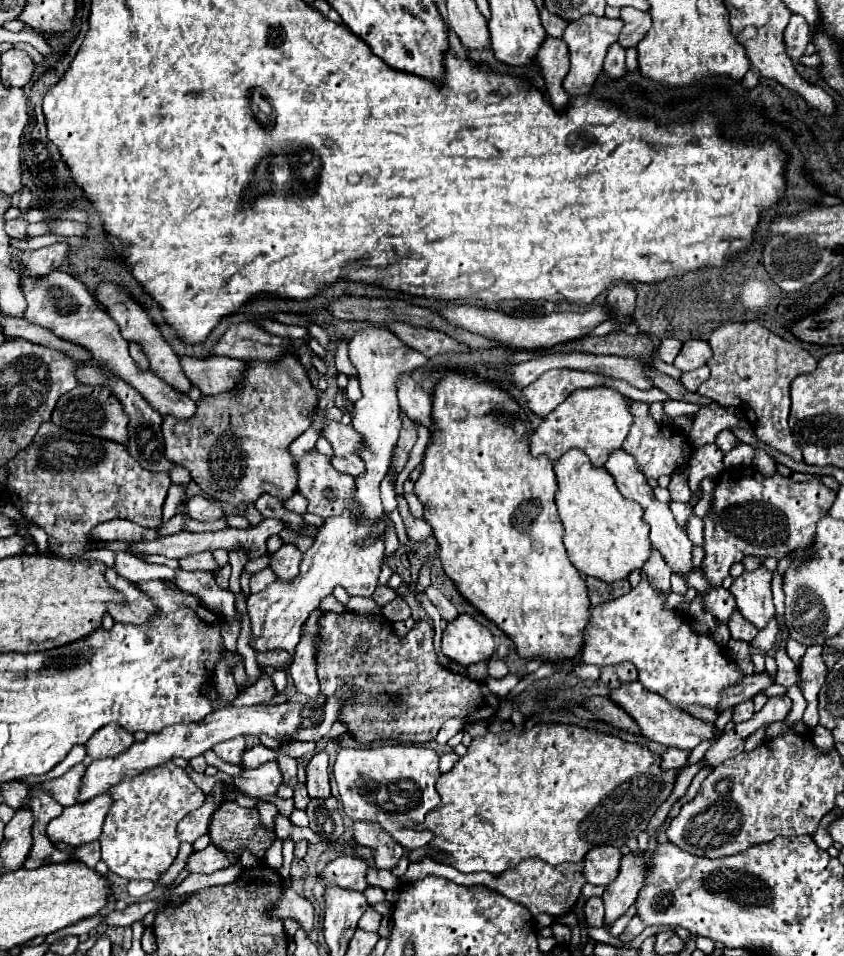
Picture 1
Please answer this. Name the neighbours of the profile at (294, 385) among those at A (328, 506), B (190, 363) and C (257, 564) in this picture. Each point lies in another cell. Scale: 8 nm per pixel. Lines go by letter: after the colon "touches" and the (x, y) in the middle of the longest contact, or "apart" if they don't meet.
A: touches (297, 476)
B: touches (233, 387)
C: apart

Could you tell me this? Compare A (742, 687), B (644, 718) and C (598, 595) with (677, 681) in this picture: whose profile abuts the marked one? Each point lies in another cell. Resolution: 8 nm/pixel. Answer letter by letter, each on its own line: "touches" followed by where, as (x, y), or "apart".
A: touches (725, 691)
B: touches (660, 695)
C: touches (612, 599)

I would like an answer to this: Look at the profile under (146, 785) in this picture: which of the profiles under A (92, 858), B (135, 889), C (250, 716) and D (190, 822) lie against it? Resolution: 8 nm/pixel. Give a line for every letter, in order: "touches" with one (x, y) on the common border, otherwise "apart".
A: touches (100, 849)
B: touches (143, 879)
C: touches (137, 773)
D: touches (184, 816)

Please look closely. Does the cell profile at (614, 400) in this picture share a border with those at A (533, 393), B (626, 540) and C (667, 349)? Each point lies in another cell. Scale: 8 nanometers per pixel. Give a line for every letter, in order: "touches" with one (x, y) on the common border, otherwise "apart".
A: touches (571, 393)
B: touches (584, 453)
C: apart

